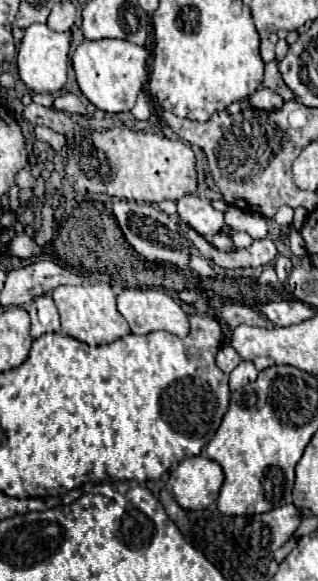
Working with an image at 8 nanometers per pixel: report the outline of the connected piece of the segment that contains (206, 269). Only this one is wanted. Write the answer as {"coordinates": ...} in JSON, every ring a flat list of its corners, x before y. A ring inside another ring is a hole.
{"coordinates":[[192,255,190,258,190,268,196,271,203,278,223,278,223,275,218,274,202,257]]}

